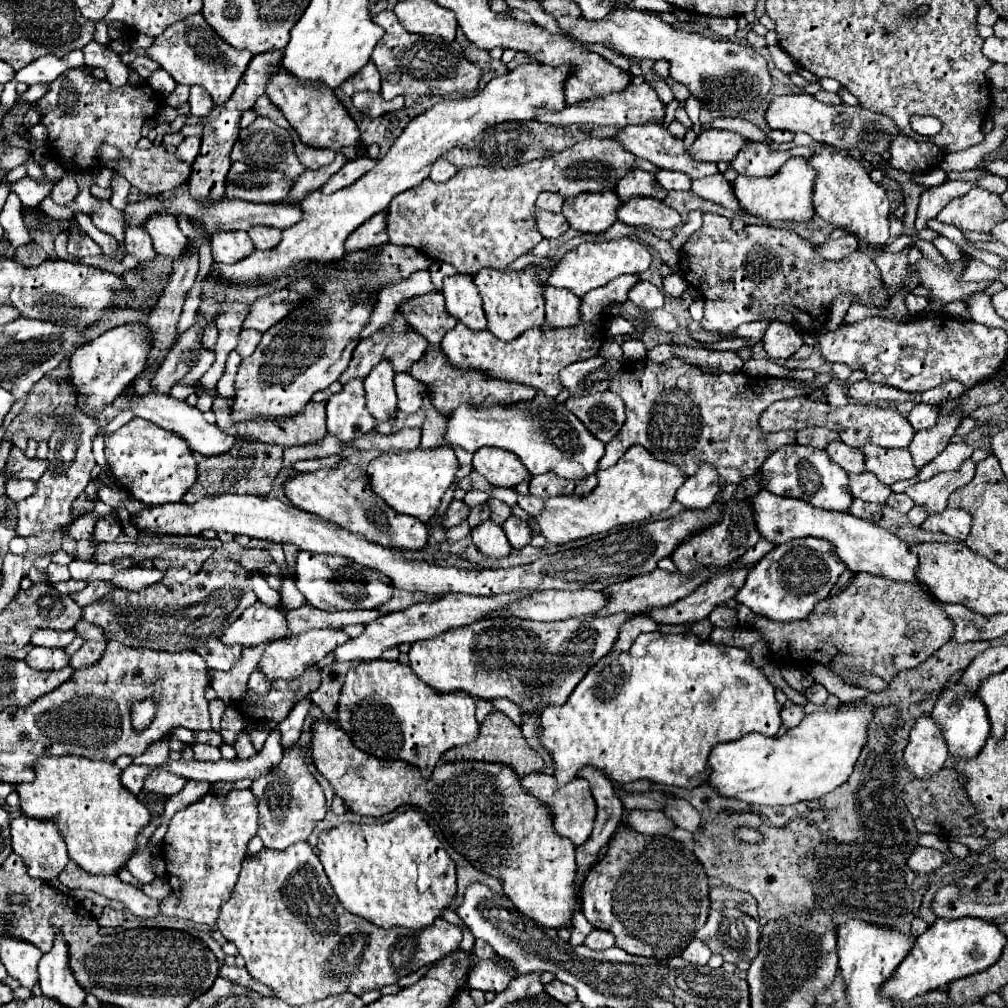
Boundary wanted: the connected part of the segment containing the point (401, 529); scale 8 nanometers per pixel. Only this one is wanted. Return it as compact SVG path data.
M346 462L338 468L298 474L284 484L284 492L296 508L316 514L350 532L368 536L380 546L422 550L428 544L428 528L420 524L420 520L412 520L412 516L400 516L398 512L392 512L392 508L388 508L382 500L376 500L376 496L368 492L368 476L364 476L364 470L356 464Z

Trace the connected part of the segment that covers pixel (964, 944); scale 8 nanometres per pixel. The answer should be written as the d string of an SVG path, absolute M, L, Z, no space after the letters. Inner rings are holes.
M938 918L922 936L918 936L910 954L894 974L894 980L884 984L882 994L892 1000L908 1002L924 992L944 988L958 978L966 978L990 968L1000 958L1004 946L1006 936L994 922L980 918Z

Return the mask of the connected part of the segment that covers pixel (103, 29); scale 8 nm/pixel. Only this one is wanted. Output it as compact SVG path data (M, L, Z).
M103 19L96 22L96 29L94 32L93 40L107 48L110 48L112 40L109 37L107 25Z

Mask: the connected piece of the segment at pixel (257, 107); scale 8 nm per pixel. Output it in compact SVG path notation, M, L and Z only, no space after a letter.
M264 94L264 96L260 96L258 100L256 100L256 104L254 104L254 108L252 108L258 116L266 116L266 118L270 118L272 122L276 122L278 126L282 126L282 128L286 128L286 130L290 130L292 126L288 124L288 120L284 118L284 114L270 102L270 98Z

